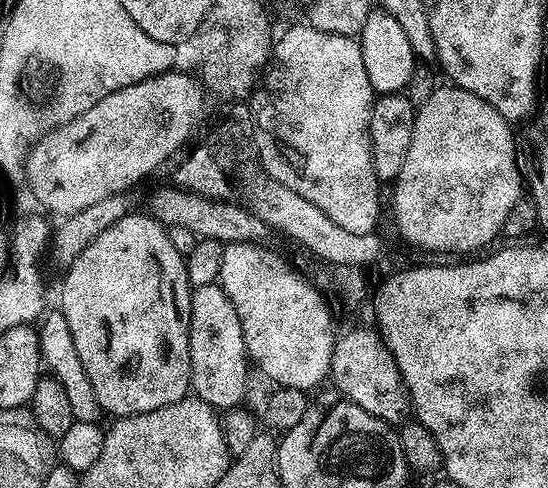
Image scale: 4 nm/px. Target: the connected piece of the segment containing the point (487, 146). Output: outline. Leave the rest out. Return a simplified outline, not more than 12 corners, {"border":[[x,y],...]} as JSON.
{"border":[[436,87],[392,212],[406,239],[487,249],[525,187],[510,121]]}

